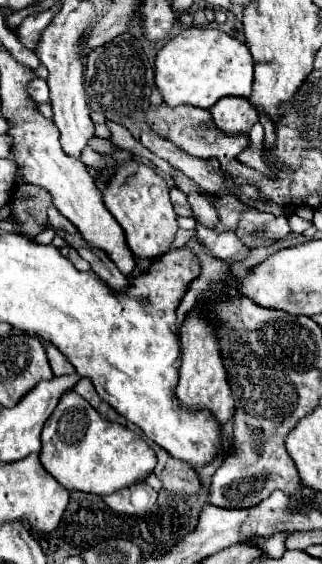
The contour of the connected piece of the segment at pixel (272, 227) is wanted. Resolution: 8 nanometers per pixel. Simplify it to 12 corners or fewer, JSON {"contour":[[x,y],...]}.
{"contour":[[276,217],[266,231],[266,239],[284,239],[290,231],[286,217]]}

